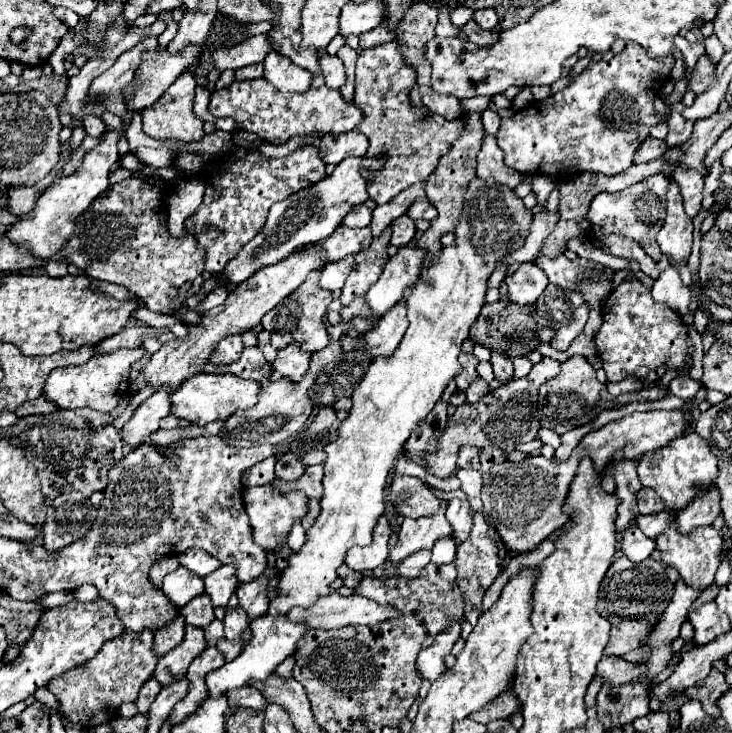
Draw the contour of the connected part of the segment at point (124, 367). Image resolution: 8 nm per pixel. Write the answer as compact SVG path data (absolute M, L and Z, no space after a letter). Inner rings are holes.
M133 348L133 350L121 350L121 352L111 352L111 354L101 354L93 356L81 366L69 366L69 368L57 368L53 370L43 386L43 396L53 402L57 408L93 408L101 412L111 412L119 398L127 390L127 380L129 380L129 370L133 362L141 360L145 354L145 348Z

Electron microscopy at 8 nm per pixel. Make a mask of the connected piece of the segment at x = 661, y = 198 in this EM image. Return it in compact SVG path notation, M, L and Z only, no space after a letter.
M655 174L651 178L645 178L621 192L601 192L597 194L587 210L587 222L591 224L591 238L599 236L609 236L609 234L619 234L625 238L631 238L641 244L641 248L655 260L659 262L661 250L657 248L655 236L661 230L661 224L665 220L665 192L669 190L669 178L663 174Z

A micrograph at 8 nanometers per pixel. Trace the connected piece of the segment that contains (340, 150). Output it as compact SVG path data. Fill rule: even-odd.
M357 130L345 134L325 134L319 144L325 164L339 164L349 156L365 156L367 146L367 138Z

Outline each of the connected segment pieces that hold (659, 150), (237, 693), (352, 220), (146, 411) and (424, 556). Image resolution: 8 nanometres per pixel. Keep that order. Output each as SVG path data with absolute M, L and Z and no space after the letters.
M649 138L649 140L645 140L645 144L641 144L641 148L637 150L637 160L635 160L635 164L651 162L651 160L659 158L665 150L667 150L667 142L665 142L665 140Z
M253 686L235 688L233 692L229 692L229 700L233 700L233 706L243 706L243 708L259 710L259 712L265 712L265 708L269 706L267 700L261 696L261 692Z
M359 204L359 206L351 208L351 212L343 218L341 226L347 226L347 228L365 228L369 222L371 222L369 208L365 204Z
M159 388L151 398L147 398L133 414L133 418L123 426L123 442L129 448L137 448L143 440L159 428L161 418L171 414L171 392L169 388Z
M421 550L421 552L415 552L413 556L409 556L405 562L397 564L397 572L399 576L403 578L417 578L421 574L421 570L429 564L431 560L431 552L429 550Z

